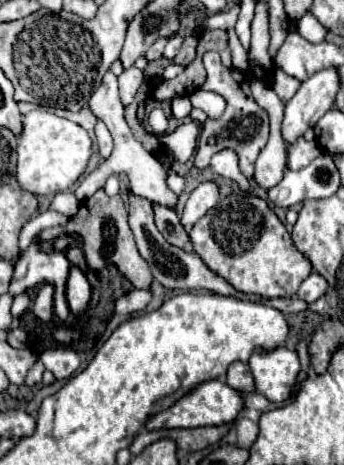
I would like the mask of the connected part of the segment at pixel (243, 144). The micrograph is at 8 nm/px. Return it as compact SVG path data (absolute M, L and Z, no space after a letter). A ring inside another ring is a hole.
M207 51L203 57L205 69L207 69L207 81L203 83L203 89L213 91L217 95L221 95L227 101L227 107L223 111L223 115L219 119L207 119L201 125L201 133L197 137L197 151L195 151L195 161L193 165L203 171L209 167L209 161L215 153L223 151L223 149L233 149L239 157L239 171L245 177L253 177L253 163L257 159L257 155L261 153L261 149L265 147L267 139L269 139L269 117L267 111L261 109L255 99L251 97L251 89L249 89L249 81L247 77L237 71L237 69L227 69L221 65L219 53L215 51Z

